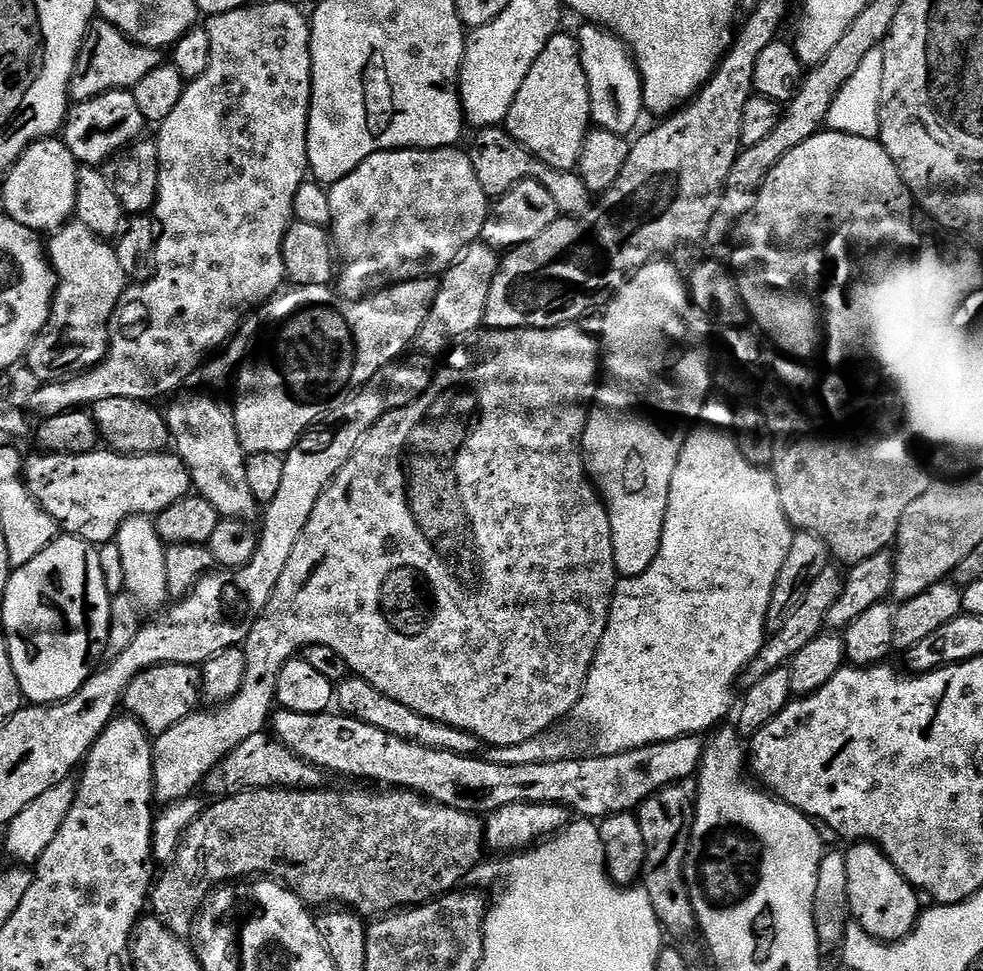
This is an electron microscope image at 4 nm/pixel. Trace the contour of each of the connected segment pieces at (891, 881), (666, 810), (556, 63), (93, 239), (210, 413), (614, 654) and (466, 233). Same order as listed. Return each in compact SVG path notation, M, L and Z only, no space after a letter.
M856 842L849 848L852 849L847 849L844 857L846 858L846 878L850 878L848 911L851 919L860 924L862 930L866 930L866 934L870 934L886 944L893 944L895 940L905 940L915 930L916 922L920 919L922 911L919 900L921 897L918 895L917 889L913 888L912 883L888 861L888 855L876 844Z
M681 782L655 792L640 805L638 817L646 844L642 887L646 894L650 894L650 902L658 914L661 929L669 937L688 936L692 931L695 933L698 923L684 881L684 863L692 837L692 823L696 821L693 789L687 783Z
M575 35L551 36L542 54L534 58L534 66L530 66L530 74L526 74L526 82L522 82L522 90L518 90L514 106L510 106L508 133L546 166L570 172L579 165L591 124L590 90L586 70L582 70L580 41Z
M69 222L51 233L46 251L58 281L56 297L52 299L52 317L28 347L26 357L27 368L42 382L63 380L69 373L85 372L104 361L110 343L110 318L130 284L115 247L79 222Z
M183 396L171 401L166 419L175 455L188 467L193 489L218 510L221 518L251 521L258 505L254 494L250 494L250 482L246 479L248 456L238 438L231 411L208 396Z
M709 399L708 403L700 410L699 419L705 420L712 428L693 427L689 431L688 437L684 439L684 445L678 458L678 466L674 466L674 478L670 482L670 498L662 530L662 542L654 562L650 562L650 566L642 574L623 577L617 583L616 592L612 595L612 605L608 611L608 625L602 634L602 642L598 646L596 657L588 671L588 677L584 683L584 693L581 694L574 709L574 716L577 716L596 735L595 751L599 755L613 756L619 752L629 752L642 746L661 744L679 736L704 734L707 728L713 727L712 729L715 729L721 723L719 720L731 708L733 711L732 684L734 688L740 675L744 673L744 667L756 657L758 650L762 650L764 645L770 598L778 574L782 570L782 562L786 562L786 554L790 554L794 529L782 510L782 498L778 494L775 476L772 475L771 471L750 466L750 462L746 462L746 458L742 458L735 439L727 431L724 433L716 429L727 429L731 425L734 411L733 405L723 404L723 402L728 402L720 400Z
M456 146L375 152L346 178L331 185L328 197L332 211L330 235L338 257L338 291L348 300L363 300L381 288L407 280L439 277L463 248L480 240L490 207L490 197L482 190L467 151Z

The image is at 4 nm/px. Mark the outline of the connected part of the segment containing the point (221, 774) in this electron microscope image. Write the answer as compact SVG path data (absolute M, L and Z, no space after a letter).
M267 731L254 734L250 738L246 738L246 742L242 742L233 752L229 752L207 776L204 777L202 792L212 796L208 798L223 798L232 796L236 792L249 792L252 788L323 788L326 784L326 776L321 769L316 768L312 764L307 764L302 758L298 758L298 754L294 754L280 740L270 738Z

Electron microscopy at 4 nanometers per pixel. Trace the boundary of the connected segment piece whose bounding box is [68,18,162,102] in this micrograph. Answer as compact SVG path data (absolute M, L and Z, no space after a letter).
M99 18L93 19L88 25L88 32L84 36L76 59L74 74L68 83L68 95L73 101L79 102L89 100L90 97L103 92L131 90L160 63L162 63L162 56L157 49L135 44L127 36L123 36L110 22Z

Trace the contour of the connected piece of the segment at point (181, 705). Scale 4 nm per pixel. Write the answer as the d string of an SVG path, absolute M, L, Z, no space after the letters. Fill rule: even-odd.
M160 664L156 668L148 668L132 679L130 686L124 692L122 708L127 715L136 720L148 732L149 736L155 738L161 736L170 726L182 722L192 712L197 711L202 700L202 676L191 664Z

